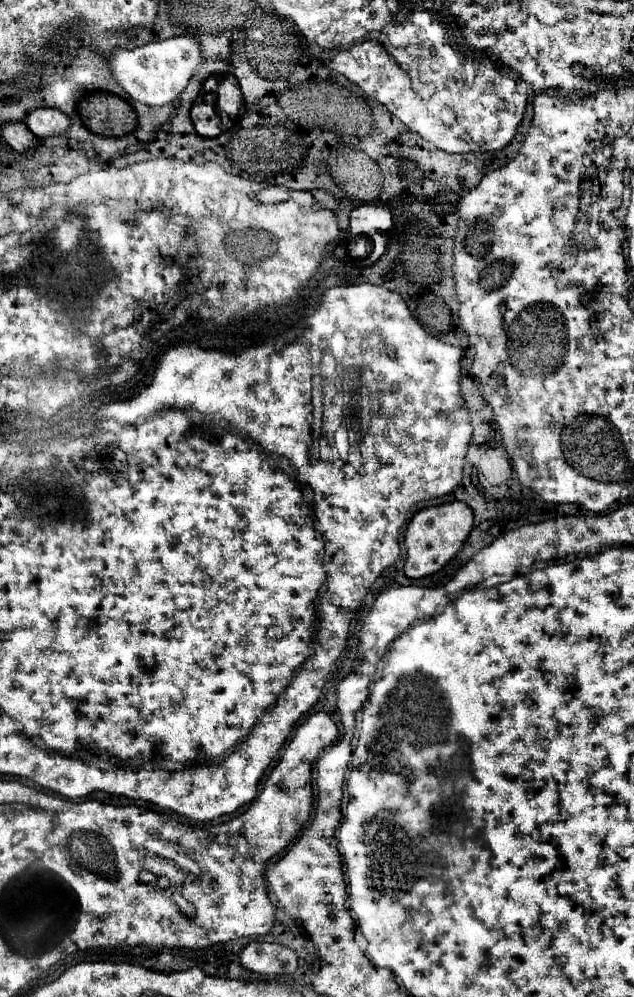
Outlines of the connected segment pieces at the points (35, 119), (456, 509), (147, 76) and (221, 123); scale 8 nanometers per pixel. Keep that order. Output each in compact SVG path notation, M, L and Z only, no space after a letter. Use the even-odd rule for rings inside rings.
M34 108L26 114L24 124L32 130L34 136L46 138L46 136L64 134L70 120L68 120L66 114L62 114L56 108Z
M450 502L450 504L424 508L424 510L416 512L408 524L406 540L404 540L406 548L408 548L404 574L408 578L424 578L424 576L438 572L462 548L464 540L468 538L468 534L472 530L472 520L474 520L472 508L464 502Z
M178 36L170 40L156 42L156 48L116 48L110 56L110 70L116 82L136 100L148 106L164 106L180 96L188 80L194 76L198 64L202 62L200 44L190 36Z
M232 74L210 76L192 106L192 122L200 136L218 136L232 128L242 114L244 98Z

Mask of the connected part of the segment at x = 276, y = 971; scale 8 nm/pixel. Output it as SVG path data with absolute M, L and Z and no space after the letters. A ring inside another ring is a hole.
M250 942L240 954L242 968L264 974L264 976L282 976L292 974L298 968L296 954L282 946L270 942Z

